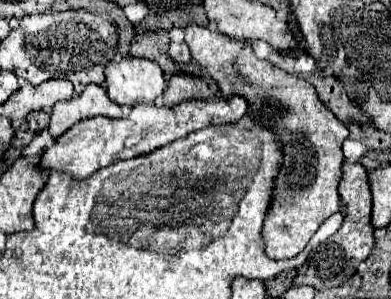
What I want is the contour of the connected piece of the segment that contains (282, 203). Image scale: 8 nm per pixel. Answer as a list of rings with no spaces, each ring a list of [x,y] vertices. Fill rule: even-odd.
[[[197,24],[185,28],[185,42],[191,48],[193,60],[217,80],[221,94],[225,98],[245,96],[253,120],[277,136],[283,148],[283,164],[273,186],[273,198],[261,236],[265,254],[271,260],[297,256],[321,220],[339,210],[337,184],[345,160],[341,142],[349,136],[349,130],[319,100],[317,90],[307,80],[291,76],[267,60],[259,60],[251,44],[229,40],[225,34]]]

